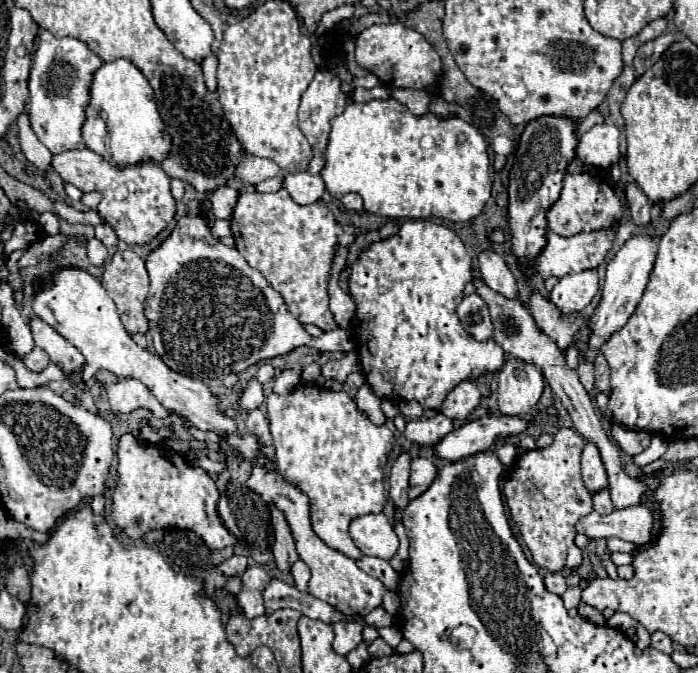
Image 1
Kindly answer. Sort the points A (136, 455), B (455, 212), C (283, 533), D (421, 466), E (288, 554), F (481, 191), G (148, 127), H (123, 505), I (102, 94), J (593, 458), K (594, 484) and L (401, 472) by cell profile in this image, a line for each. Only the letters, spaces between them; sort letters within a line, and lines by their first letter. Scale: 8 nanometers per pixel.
A H
B F
C E
D
G I
J K
L

